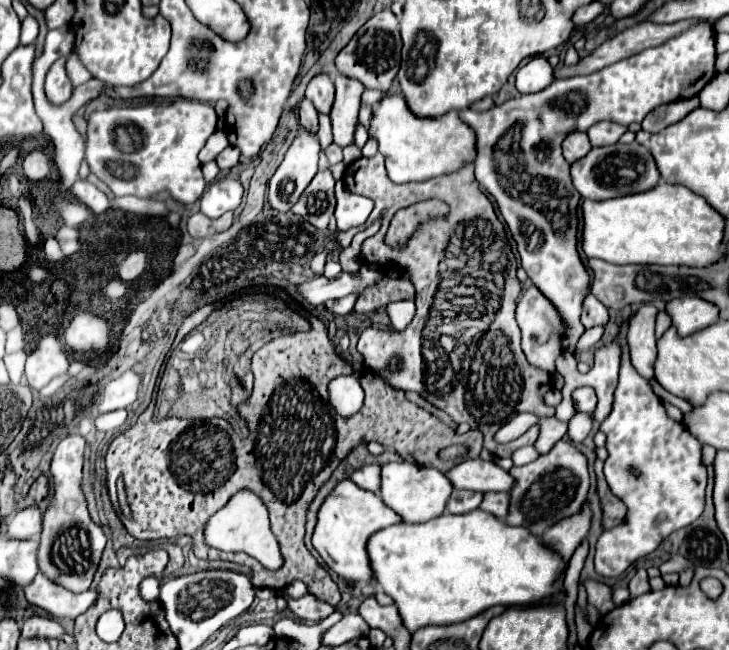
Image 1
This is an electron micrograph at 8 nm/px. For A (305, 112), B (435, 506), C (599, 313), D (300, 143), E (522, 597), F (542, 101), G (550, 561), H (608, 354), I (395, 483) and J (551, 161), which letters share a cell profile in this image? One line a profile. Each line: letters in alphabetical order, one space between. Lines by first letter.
A
B I
C
D
E G
F J
H

